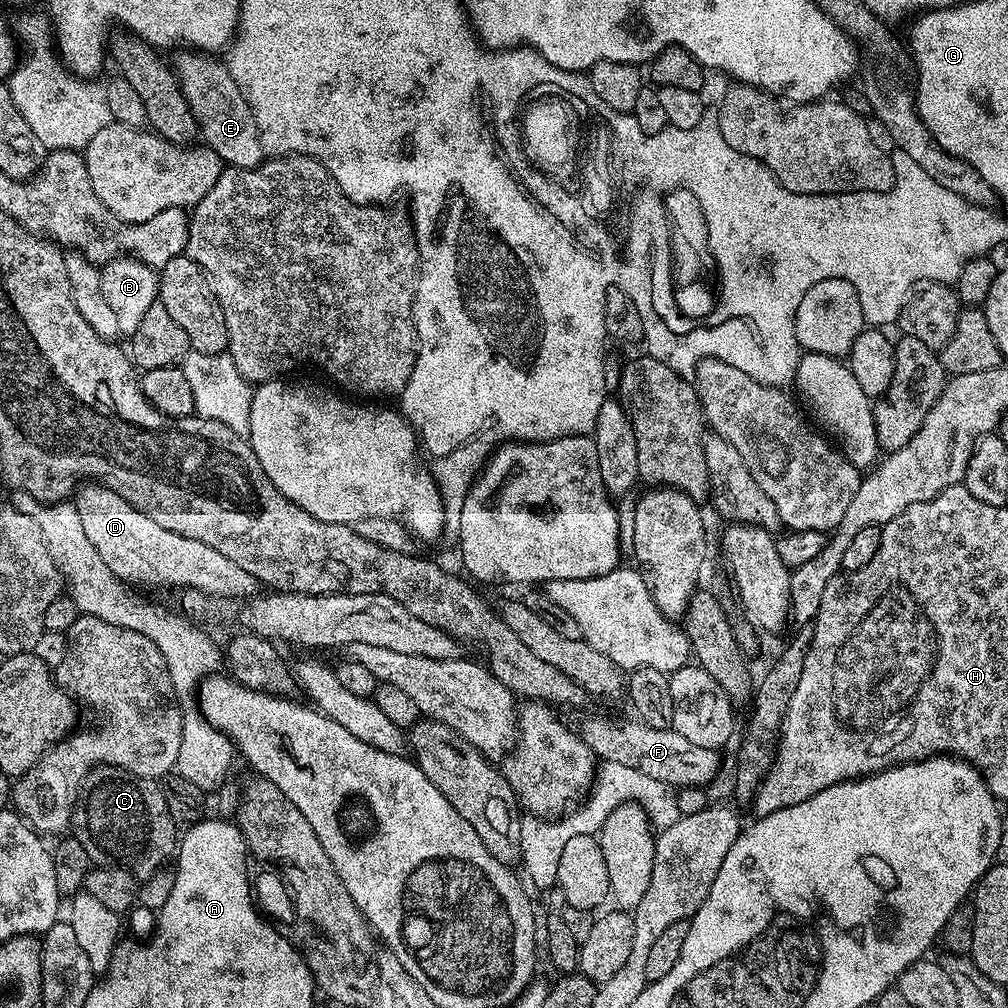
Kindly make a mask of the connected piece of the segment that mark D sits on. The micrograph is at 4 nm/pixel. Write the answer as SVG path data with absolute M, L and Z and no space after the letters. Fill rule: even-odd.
M84 482L74 493L74 503L82 520L82 530L86 530L86 538L90 538L102 562L110 566L121 582L204 592L210 597L218 596L224 602L243 601L257 595L255 578L246 574L242 566L230 562L230 558L218 554L218 550L214 550L214 546L206 546L206 542L182 538L182 534L174 534L174 530L158 526L158 522L146 518L142 510L130 506L130 502L114 494L114 490L95 482Z

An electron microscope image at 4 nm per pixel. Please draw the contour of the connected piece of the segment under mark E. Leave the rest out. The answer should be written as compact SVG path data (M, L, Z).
M180 51L175 53L177 56L176 64L174 60L174 71L176 79L180 82L182 94L194 114L196 126L202 140L204 136L203 143L207 145L207 147L213 148L213 150L220 155L220 159L224 161L225 165L233 168L257 168L257 166L263 164L266 159L266 153L262 146L258 122L254 122L254 114L250 110L250 106L246 102L242 90L238 90L238 82L234 82L234 78L230 78L227 67L225 67L221 61L220 64L216 61L219 59L209 58L199 51Z

